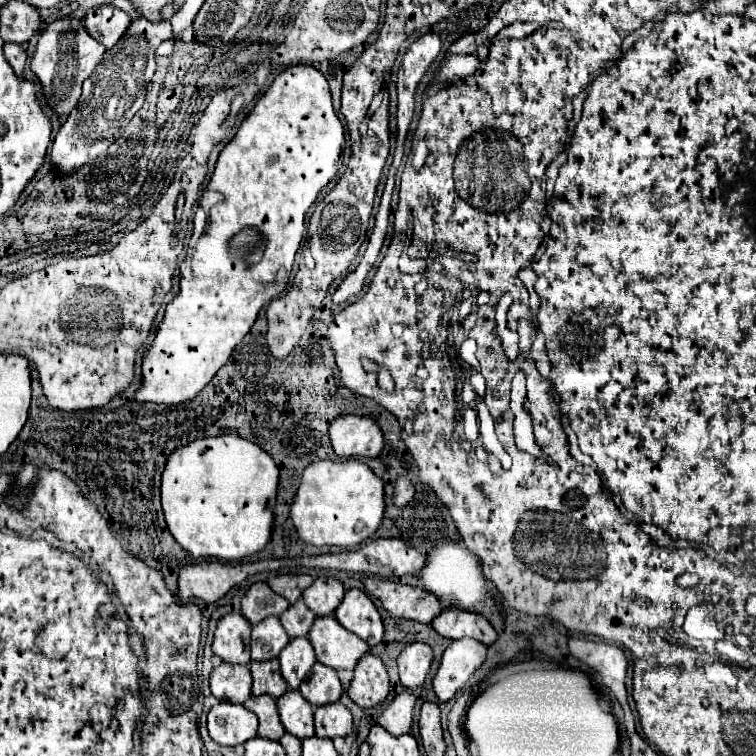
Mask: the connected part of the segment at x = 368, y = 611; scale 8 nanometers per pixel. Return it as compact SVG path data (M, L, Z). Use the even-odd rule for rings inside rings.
M349 590L341 606L335 610L335 618L343 628L363 638L369 646L375 646L383 640L381 616L363 590Z

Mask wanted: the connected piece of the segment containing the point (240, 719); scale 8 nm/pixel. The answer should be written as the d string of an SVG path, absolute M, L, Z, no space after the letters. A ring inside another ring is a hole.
M219 702L207 714L207 728L217 744L237 746L257 736L257 716L245 706Z

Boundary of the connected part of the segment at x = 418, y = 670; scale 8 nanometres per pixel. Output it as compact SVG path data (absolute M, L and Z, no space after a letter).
M423 642L409 644L397 658L401 684L405 688L421 686L431 668L431 660L433 660L433 650L429 644L423 644Z

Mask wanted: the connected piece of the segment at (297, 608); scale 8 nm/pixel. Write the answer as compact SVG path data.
M299 600L297 604L291 604L285 614L279 616L283 628L287 630L289 636L307 636L313 620L315 620L315 614L305 606L303 600Z

